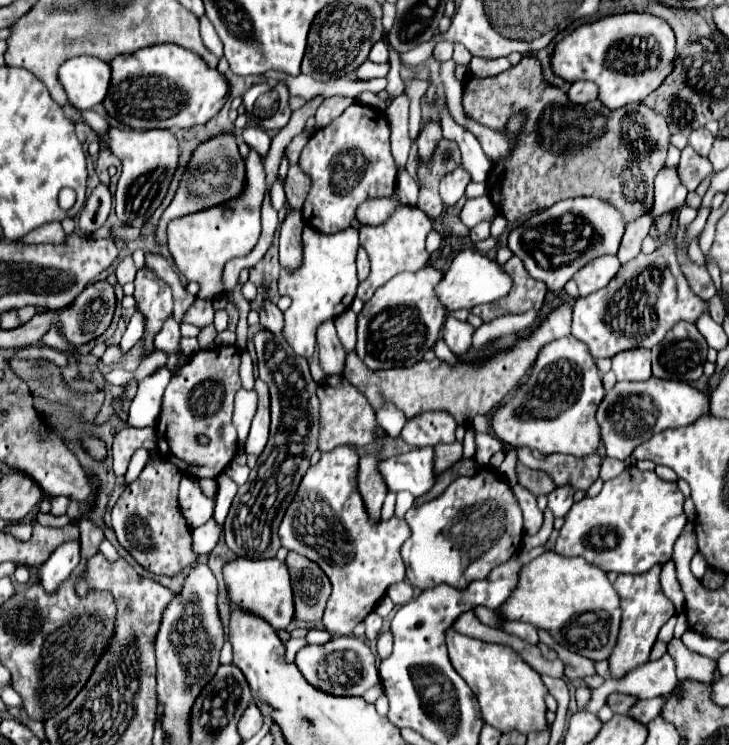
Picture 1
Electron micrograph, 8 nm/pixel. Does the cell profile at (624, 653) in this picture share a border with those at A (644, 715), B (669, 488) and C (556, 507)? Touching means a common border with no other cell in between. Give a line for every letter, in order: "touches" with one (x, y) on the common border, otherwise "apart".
A: apart
B: touches (641, 573)
C: apart

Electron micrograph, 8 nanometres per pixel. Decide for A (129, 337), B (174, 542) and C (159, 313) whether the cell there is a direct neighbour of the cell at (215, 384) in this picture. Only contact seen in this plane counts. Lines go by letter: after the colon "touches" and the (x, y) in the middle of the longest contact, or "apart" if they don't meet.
A: apart
B: touches (172, 462)
C: apart

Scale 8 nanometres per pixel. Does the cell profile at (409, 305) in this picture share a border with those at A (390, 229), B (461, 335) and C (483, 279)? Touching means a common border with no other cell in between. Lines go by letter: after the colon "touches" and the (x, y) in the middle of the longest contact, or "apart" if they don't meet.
A: touches (394, 276)
B: touches (442, 326)
C: touches (437, 297)

